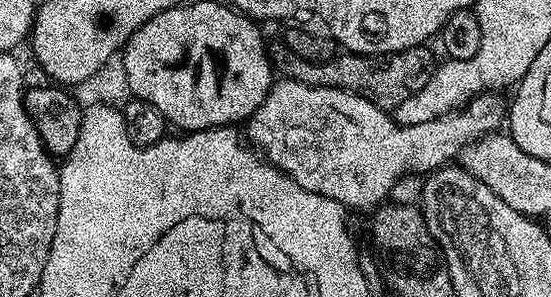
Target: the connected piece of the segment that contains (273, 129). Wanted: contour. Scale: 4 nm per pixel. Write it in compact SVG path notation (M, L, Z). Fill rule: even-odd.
M292 78L273 81L266 100L256 109L246 123L246 138L267 161L277 166L283 174L287 174L299 186L310 192L318 192L335 202L341 202L346 208L352 208L356 202L356 180L367 186L362 198L366 206L376 208L385 201L383 199L396 186L396 181L403 174L427 175L433 170L447 166L459 159L460 153L471 142L476 142L488 134L495 134L505 125L506 115L510 109L507 101L500 99L496 92L485 92L469 97L461 110L449 109L440 118L429 123L400 126L387 110L380 110L370 100L352 94L349 90L326 88L325 86L305 86L303 89Z

